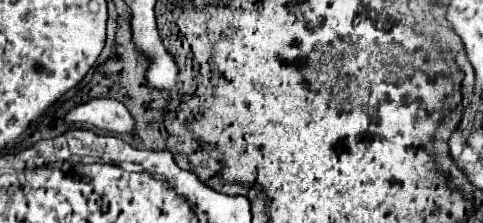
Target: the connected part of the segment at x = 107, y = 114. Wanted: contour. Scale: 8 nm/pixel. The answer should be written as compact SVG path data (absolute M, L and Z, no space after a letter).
M95 98L85 104L73 106L65 114L65 124L91 124L105 132L131 132L135 126L133 116L129 110L111 98Z

